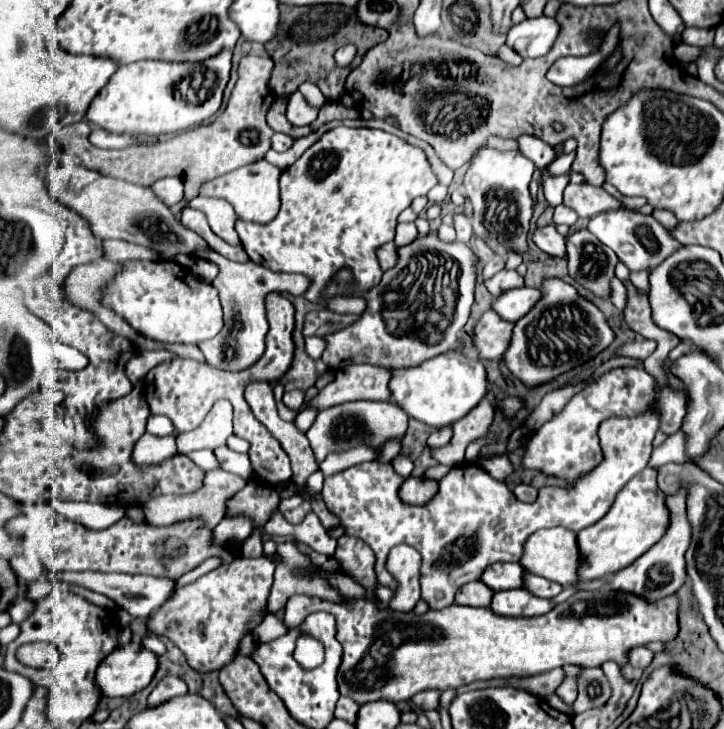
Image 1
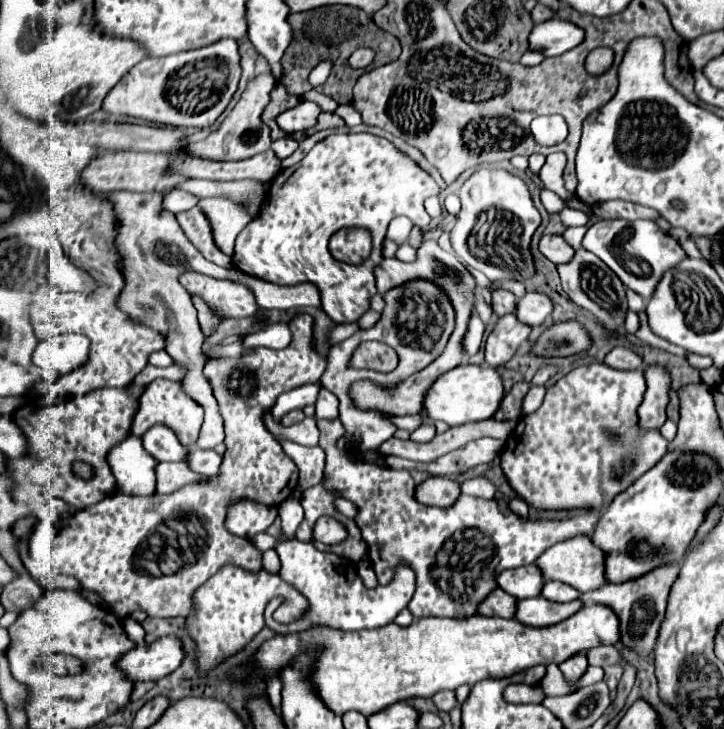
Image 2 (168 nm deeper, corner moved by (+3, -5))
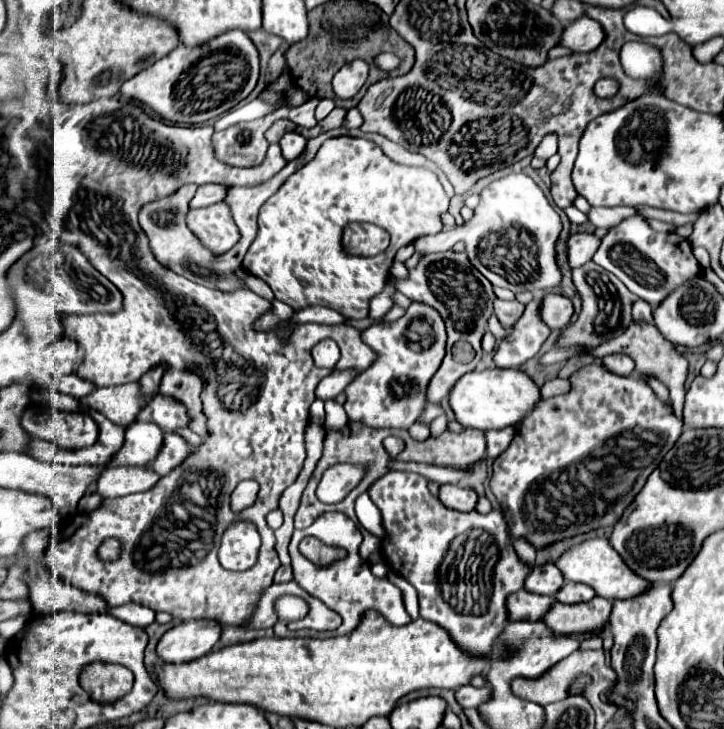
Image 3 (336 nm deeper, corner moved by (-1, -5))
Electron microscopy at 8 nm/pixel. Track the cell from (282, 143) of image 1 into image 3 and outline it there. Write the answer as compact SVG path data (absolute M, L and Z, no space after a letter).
M286 132L286 134L282 136L282 140L280 140L282 156L284 156L286 160L294 160L294 158L298 158L298 156L302 154L304 146L306 146L306 138L300 136L298 132Z

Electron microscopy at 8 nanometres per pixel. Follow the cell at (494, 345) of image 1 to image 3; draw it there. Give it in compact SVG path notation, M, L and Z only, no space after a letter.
M538 300L526 304L524 314L512 326L512 332L498 344L494 364L498 368L518 368L538 354L540 346L548 338L550 328L538 316Z

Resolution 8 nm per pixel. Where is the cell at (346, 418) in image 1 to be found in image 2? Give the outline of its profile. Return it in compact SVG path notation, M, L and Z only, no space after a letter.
M406 414L406 416L394 416L392 422L408 432L414 432L422 424L422 414Z

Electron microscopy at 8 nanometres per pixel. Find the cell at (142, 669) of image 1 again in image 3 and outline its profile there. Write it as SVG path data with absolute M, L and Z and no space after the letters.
M188 620L170 628L158 642L158 658L166 664L192 662L208 654L220 638L218 622Z

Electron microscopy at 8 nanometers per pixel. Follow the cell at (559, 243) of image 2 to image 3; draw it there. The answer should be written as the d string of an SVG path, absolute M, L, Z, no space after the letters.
M584 232L570 234L566 240L570 268L580 268L586 262L590 262L596 252L596 246L600 246L600 238L596 238L594 234L584 234Z

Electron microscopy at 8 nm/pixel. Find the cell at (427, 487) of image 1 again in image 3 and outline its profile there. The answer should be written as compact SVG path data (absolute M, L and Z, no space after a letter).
M442 484L438 498L444 506L460 512L470 512L476 506L478 494L472 488L462 488L458 484Z

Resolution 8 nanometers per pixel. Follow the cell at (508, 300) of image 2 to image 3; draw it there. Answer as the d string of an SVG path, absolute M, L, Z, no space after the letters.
M498 298L494 300L494 314L498 316L504 328L512 328L518 322L522 312L524 312L524 304L518 302L516 298L514 300L498 300Z

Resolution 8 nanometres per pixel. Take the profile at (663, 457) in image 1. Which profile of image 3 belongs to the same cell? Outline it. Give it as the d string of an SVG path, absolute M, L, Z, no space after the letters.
M634 320L624 334L620 334L614 340L602 342L600 346L596 346L594 350L590 350L586 354L594 356L594 358L604 358L604 356L608 356L612 352L624 352L624 354L628 354L636 362L636 370L634 372L638 376L646 376L648 374L648 378L658 378L662 384L666 384L666 388L670 390L670 402L672 402L674 414L676 414L676 418L684 420L682 418L682 406L684 406L684 396L686 396L686 388L684 388L686 374L682 372L682 368L688 368L688 362L686 362L686 358L682 354L678 354L674 350L672 342L664 340L664 336L658 332L658 328L654 324L642 322L642 320L640 322Z

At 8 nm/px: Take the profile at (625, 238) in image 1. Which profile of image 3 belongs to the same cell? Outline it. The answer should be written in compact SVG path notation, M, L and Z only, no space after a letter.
M638 214L624 218L606 232L594 254L594 262L618 276L630 292L652 306L658 306L668 294L672 294L672 290L676 290L676 286L680 286L680 282L686 282L700 272L700 264L694 258L692 246L686 238L680 238L674 232L658 234Z

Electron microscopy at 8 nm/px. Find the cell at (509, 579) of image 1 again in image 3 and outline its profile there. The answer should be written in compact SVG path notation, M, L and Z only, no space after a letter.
M554 564L534 566L532 572L528 574L528 578L524 580L524 588L528 592L544 594L544 596L554 596L562 584L564 584L564 578Z

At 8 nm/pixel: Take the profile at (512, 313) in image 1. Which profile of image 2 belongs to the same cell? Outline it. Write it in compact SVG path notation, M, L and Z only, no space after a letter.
M534 292L534 294L526 294L524 298L518 300L516 316L528 326L542 326L550 318L552 308L554 308L554 304L548 296Z

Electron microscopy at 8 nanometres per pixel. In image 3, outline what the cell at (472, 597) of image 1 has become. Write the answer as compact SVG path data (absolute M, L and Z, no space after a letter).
M518 590L516 594L510 594L506 600L506 610L508 610L508 620L540 620L548 606L554 602L554 596L536 596L526 590Z

